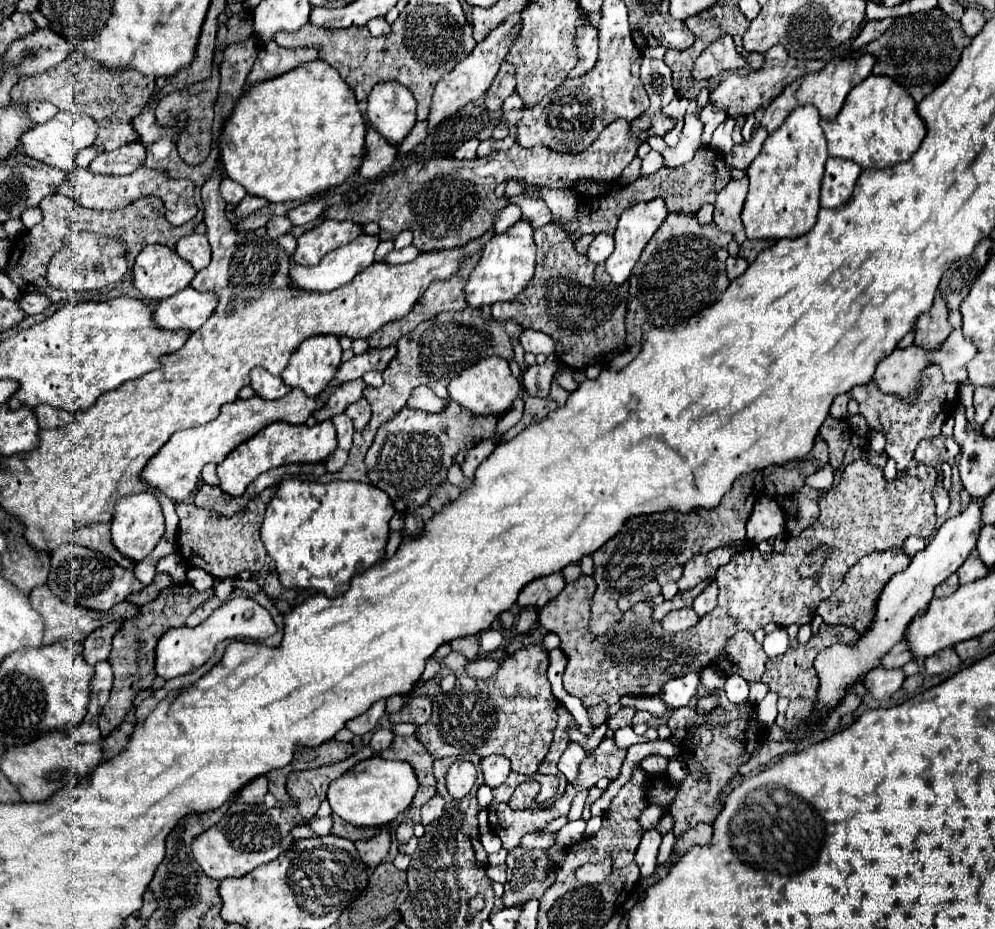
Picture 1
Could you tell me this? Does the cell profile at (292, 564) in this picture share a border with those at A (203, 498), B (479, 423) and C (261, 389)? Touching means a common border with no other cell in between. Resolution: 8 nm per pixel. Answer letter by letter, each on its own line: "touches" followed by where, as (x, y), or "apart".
A: apart
B: touches (385, 493)
C: apart

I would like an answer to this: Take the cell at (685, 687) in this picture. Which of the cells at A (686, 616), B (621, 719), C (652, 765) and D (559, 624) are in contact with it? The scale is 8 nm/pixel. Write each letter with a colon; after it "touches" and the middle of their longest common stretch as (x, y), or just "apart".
A: apart
B: apart
C: apart
D: touches (674, 677)

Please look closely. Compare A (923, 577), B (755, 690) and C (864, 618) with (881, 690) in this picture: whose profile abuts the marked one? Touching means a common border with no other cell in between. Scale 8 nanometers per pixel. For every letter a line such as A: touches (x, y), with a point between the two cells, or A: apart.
A: touches (869, 672)
B: apart
C: apart

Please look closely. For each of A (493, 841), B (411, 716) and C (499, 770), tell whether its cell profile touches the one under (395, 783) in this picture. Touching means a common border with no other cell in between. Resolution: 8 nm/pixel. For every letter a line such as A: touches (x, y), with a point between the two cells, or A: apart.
A: apart
B: apart
C: apart

